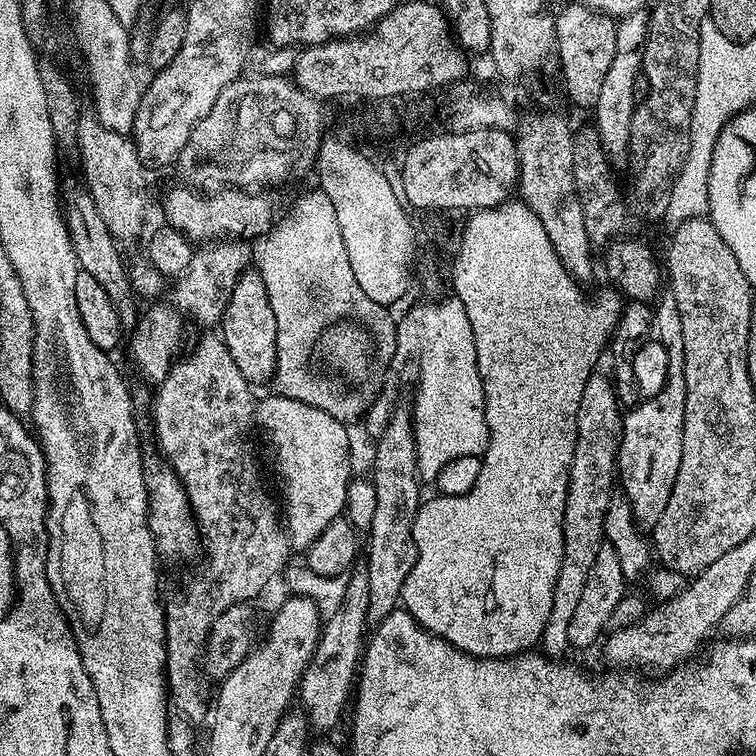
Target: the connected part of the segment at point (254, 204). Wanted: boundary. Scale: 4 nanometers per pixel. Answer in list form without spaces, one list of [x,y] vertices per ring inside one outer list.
[[[231,186],[216,190],[213,196],[203,196],[192,188],[172,188],[164,196],[164,220],[191,242],[219,242],[229,238],[263,237],[272,231],[272,204],[267,195],[256,190],[241,190]]]

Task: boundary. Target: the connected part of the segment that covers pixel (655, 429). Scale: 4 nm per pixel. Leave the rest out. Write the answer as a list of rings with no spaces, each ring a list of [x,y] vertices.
[[[664,294],[655,301],[652,314],[652,326],[655,339],[660,339],[664,352],[668,355],[668,373],[664,376],[664,385],[657,390],[656,396],[641,399],[640,403],[629,407],[623,413],[624,429],[620,432],[620,449],[616,455],[618,484],[622,495],[628,501],[636,523],[641,529],[651,530],[656,527],[658,518],[666,511],[666,502],[674,490],[678,478],[678,466],[682,466],[682,434],[686,418],[686,370],[684,369],[684,343],[682,342],[682,314],[678,314],[678,302],[670,294]]]

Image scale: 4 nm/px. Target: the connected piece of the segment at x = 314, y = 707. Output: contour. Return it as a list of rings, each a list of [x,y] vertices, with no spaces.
[[[357,567],[347,577],[347,582],[344,601],[338,606],[338,610],[334,610],[332,616],[323,621],[316,652],[308,664],[308,669],[300,677],[298,685],[298,700],[301,700],[308,710],[306,719],[315,731],[316,728],[320,731],[320,734],[328,734],[328,731],[343,718],[344,707],[347,704],[349,707],[350,697],[358,679],[358,669],[362,663],[362,653],[366,647],[366,633],[370,628],[370,578],[367,567]]]

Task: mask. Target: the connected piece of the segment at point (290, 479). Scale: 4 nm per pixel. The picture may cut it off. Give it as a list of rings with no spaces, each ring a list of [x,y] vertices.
[[[271,395],[257,403],[256,421],[276,459],[276,476],[284,495],[282,512],[291,543],[307,546],[316,541],[330,522],[341,519],[347,506],[348,486],[354,479],[349,429],[338,418],[326,414],[326,410],[294,398]]]

